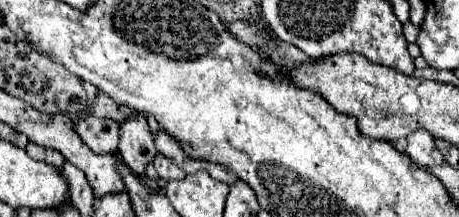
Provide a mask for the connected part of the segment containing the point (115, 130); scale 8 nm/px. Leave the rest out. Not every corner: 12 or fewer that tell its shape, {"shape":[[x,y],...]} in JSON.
{"shape":[[83,116],[75,130],[97,154],[115,154],[119,124]]}

